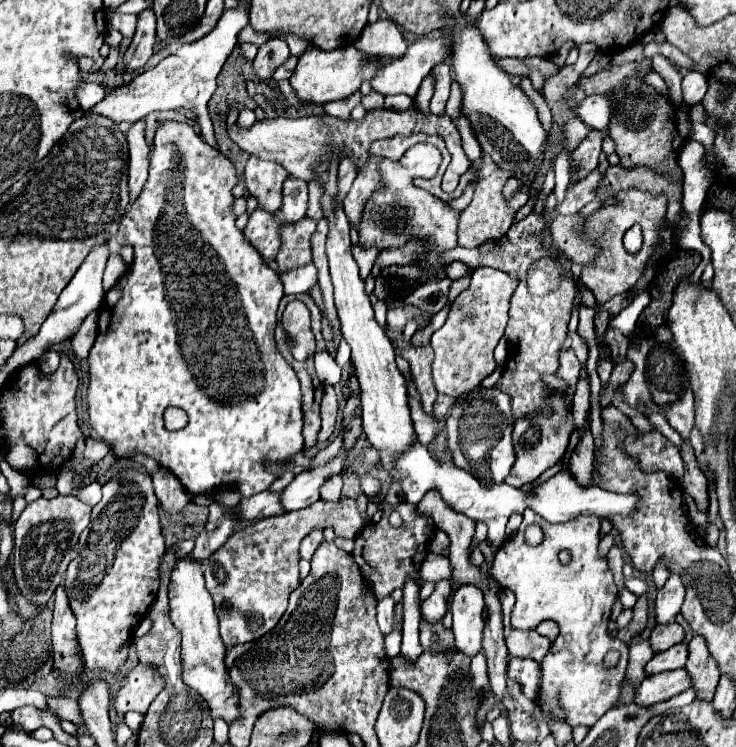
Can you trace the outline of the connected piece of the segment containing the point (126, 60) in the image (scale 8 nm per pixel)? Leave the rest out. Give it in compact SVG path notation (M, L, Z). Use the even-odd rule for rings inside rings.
M143 10L139 14L137 34L123 56L123 64L127 72L139 72L147 64L147 60L153 56L153 46L157 42L155 28L157 28L157 20L153 10Z

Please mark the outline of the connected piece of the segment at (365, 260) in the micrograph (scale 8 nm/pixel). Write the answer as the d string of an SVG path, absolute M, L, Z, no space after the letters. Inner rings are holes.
M358 245L352 246L352 254L359 266L360 276L363 280L368 278L374 262L381 251L375 247L363 251Z

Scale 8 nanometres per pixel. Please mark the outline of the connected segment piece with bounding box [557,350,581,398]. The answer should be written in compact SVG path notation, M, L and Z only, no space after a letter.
M563 350L559 360L561 360L561 366L559 366L557 376L561 376L563 380L569 382L569 394L567 394L567 396L571 398L573 392L575 392L575 386L577 386L577 378L579 378L581 366L579 366L579 360L577 360L577 356L573 354L573 350Z

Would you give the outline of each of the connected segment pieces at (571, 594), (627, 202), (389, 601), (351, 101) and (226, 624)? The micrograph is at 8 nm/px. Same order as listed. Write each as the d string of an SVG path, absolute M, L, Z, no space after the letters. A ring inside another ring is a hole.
M525 510L519 530L509 536L501 548L495 554L491 580L495 580L501 586L507 586L515 592L517 602L511 612L511 626L519 630L535 630L539 622L553 620L559 624L559 636L553 640L549 654L543 658L541 666L541 682L539 682L539 696L533 700L535 708L539 708L545 716L545 720L565 720L571 728L585 726L591 728L607 710L615 708L619 704L621 684L625 680L625 668L629 662L629 646L617 638L611 638L607 632L609 614L613 600L617 596L617 586L613 582L613 574L607 566L607 558L601 558L597 552L599 546L599 518L597 516L577 516L563 524L549 524L535 512ZM529 524L539 524L545 532L545 540L541 546L533 548L525 544L523 532ZM561 550L567 550L571 554L569 564L561 564L557 554ZM609 650L621 652L621 662L615 670L603 668L603 658Z
M635 190L621 192L617 198L621 200L621 204L601 208L587 222L589 238L595 238L601 244L603 250L601 250L599 258L595 260L595 264L589 264L589 266L583 268L581 282L595 294L597 302L607 302L609 298L613 298L617 294L635 290L635 284L641 278L641 272L643 272L647 260L653 254L653 246L655 246L655 240L657 240L661 218L665 216L665 210L667 210L667 204L665 204L663 198L651 198L645 192L635 192ZM635 222L641 224L643 246L637 254L627 254L625 248L623 248L623 236Z
M383 598L377 602L377 622L383 636L387 636L393 630L393 608L395 608L393 598Z
M353 92L351 96L343 98L343 100L335 100L335 102L327 102L323 108L329 116L333 118L339 118L339 120L349 120L351 116L351 110L361 102L361 92Z
M353 498L339 502L317 500L315 504L281 516L255 520L241 530L235 530L229 540L215 550L203 564L207 590L215 600L219 616L219 632L227 648L245 644L267 634L281 620L287 608L289 594L301 584L299 578L299 544L313 530L333 528L335 536L357 538L363 520Z

